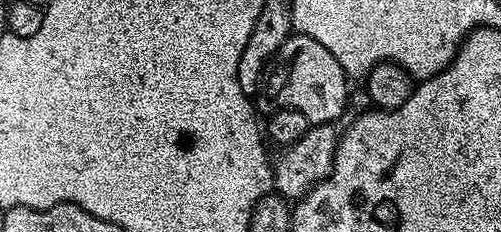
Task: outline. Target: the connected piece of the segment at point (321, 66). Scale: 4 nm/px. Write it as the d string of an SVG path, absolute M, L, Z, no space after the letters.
M294 34L283 42L271 65L271 71L263 84L266 109L290 108L303 114L310 125L333 124L345 112L349 104L349 84L343 66L335 62L335 54L315 42L315 38L307 38Z

